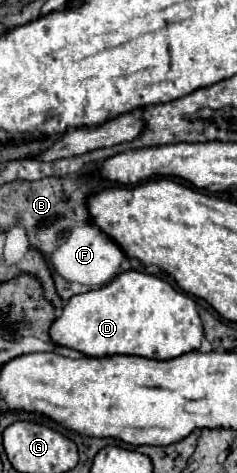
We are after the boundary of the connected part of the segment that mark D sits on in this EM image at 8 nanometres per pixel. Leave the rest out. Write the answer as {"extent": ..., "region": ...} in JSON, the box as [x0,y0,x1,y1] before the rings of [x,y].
{"extent":[51,270,203,360],"region":[[[135,270],[123,272],[107,286],[73,296],[63,314],[51,326],[51,340],[91,358],[105,356],[143,356],[171,360],[199,350],[203,324],[195,300],[177,292],[169,282]]]}

